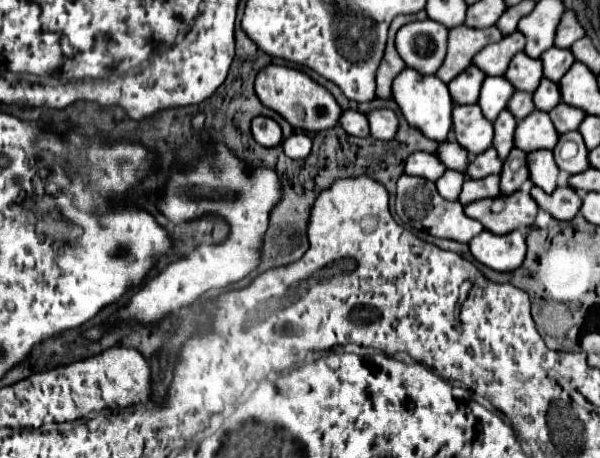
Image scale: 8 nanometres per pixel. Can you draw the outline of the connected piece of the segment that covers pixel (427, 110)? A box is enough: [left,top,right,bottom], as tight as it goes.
[392,69,452,141]

